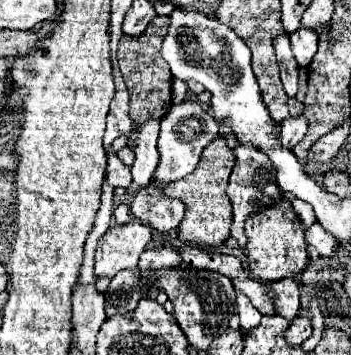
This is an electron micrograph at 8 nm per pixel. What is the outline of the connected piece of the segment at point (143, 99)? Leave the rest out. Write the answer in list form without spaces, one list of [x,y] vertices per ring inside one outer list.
[[[155,16],[141,36],[123,34],[119,40],[117,58],[119,58],[119,66],[121,66],[121,74],[125,78],[125,84],[131,92],[131,120],[137,126],[145,124],[151,118],[155,118],[155,120],[163,118],[171,106],[171,80],[173,80],[173,76],[171,76],[169,64],[165,64],[165,60],[159,52],[161,40],[167,32],[167,24],[169,24],[167,16]]]

